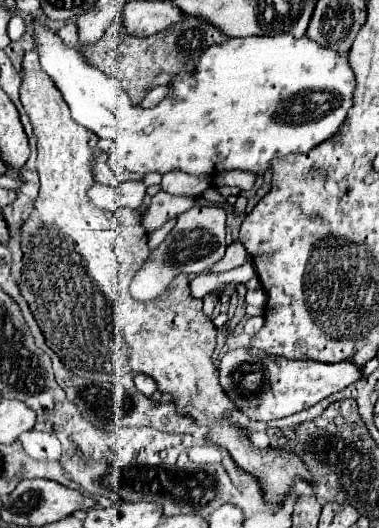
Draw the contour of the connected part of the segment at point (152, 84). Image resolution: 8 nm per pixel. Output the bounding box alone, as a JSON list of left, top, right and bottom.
[84,18,226,104]

